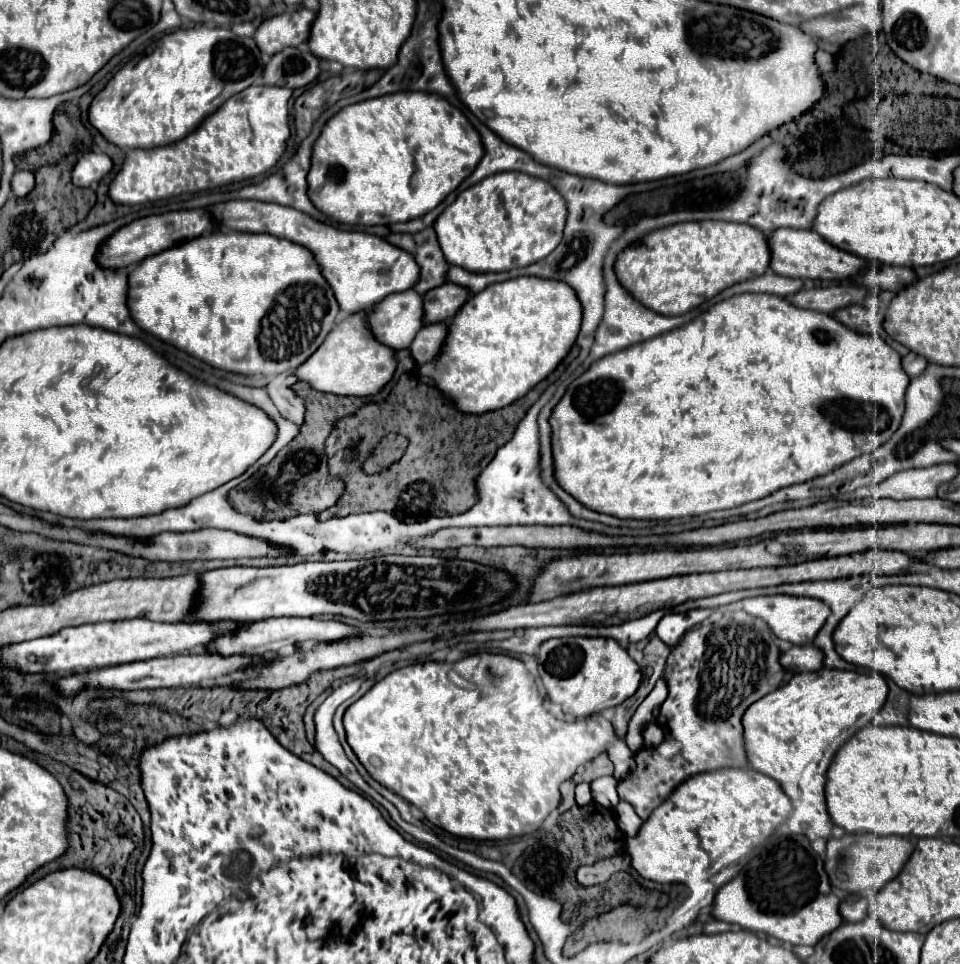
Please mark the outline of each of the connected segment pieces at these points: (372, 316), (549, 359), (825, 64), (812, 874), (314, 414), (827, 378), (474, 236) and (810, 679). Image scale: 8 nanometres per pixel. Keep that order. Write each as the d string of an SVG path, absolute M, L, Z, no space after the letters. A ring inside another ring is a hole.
M415 289L393 293L369 309L369 325L379 341L393 349L411 345L423 327L423 295Z
M517 277L503 283L495 283L475 295L463 305L463 309L449 321L449 337L443 353L419 368L424 377L431 377L437 389L441 389L457 409L465 413L487 413L505 407L543 381L571 351L583 319L583 307L575 289L563 281L541 277Z
M819 49L815 59L817 59L817 65L819 65L819 69L821 69L823 73L831 73L831 71L835 69L835 57L833 57L831 53L827 53L827 51Z
M803 835L771 839L767 847L763 847L733 881L719 889L713 903L713 917L727 923L737 923L749 931L773 935L791 945L815 945L823 935L831 933L831 929L837 929L843 923L843 917L839 913L839 899L831 891L823 861Z
M297 383L295 393L305 397L307 413L305 423L301 425L301 433L277 453L277 457L257 475L243 481L237 489L231 491L231 503L241 513L251 513L257 519L289 519L301 513L321 513L327 507L335 505L341 497L345 483L333 477L327 469L325 455L325 439L333 429L333 419L341 419L347 413L357 411L369 399L361 397L339 397L331 393L323 393L313 389L309 383Z
M735 295L713 305L709 311L679 329L595 361L577 381L573 381L551 415L555 473L559 473L559 485L563 485L563 489L567 489L567 493L571 493L579 503L589 505L589 509L599 513L623 519L673 519L733 509L743 503L763 499L783 487L807 483L815 477L827 475L865 453L877 451L901 425L905 413L905 389L909 381L911 379L901 367L901 355L889 347L881 335L857 333L839 323L833 315L799 309L779 295ZM855 439L867 441L859 447Z
M503 171L459 193L455 203L437 217L435 231L451 265L489 273L545 259L561 243L565 221L567 203L551 183L521 171Z
M823 667L813 673L793 675L787 685L759 699L743 715L745 745L751 767L779 781L789 799L799 799L797 781L801 771L825 757L833 761L839 747L863 727L857 725L857 721L869 721L879 713L887 701L887 693L887 681L877 671L865 675Z

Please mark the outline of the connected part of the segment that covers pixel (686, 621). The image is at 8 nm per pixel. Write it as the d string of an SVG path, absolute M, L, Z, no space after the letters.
M693 609L693 611L687 611L687 613L667 613L655 633L657 637L667 643L667 645L677 645L677 641L697 623L701 623L705 617L709 617L713 613L713 609Z

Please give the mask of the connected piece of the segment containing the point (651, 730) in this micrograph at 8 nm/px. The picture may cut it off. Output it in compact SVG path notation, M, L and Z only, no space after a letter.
M649 725L649 727L645 729L645 745L647 745L647 747L655 747L655 745L659 745L661 741L663 741L661 729L659 729L657 725Z

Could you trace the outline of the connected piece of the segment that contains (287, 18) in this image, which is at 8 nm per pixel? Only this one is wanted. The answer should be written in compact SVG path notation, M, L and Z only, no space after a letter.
M305 7L293 13L287 11L283 15L269 17L257 29L255 41L259 49L267 55L275 55L285 47L299 47L307 43L313 21L315 21L315 11Z

